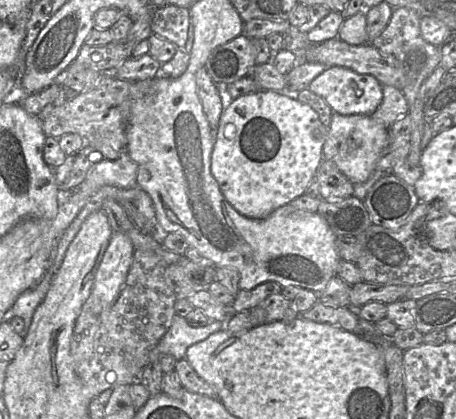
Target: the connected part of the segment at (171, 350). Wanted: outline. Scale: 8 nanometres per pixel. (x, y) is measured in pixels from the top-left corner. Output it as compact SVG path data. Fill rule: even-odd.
M175 314L166 334L156 345L159 355L170 354L177 361L186 358L187 349L207 339L211 334L224 329L226 322L211 321L201 327L193 327L186 318Z

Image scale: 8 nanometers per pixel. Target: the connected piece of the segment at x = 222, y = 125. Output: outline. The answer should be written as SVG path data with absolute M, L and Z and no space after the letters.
M259 90L239 96L232 100L221 115L211 154L211 174L216 179L225 199L238 213L250 219L265 219L277 208L290 204L294 199L304 195L306 188L316 175L322 162L323 146L327 135L328 128L321 122L318 113L308 104L299 101L293 94L287 93L286 91Z

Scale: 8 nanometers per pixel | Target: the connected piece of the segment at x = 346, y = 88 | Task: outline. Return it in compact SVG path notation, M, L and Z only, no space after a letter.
M331 66L314 78L307 87L322 97L334 113L371 115L383 98L382 84L370 74L360 74L343 66Z

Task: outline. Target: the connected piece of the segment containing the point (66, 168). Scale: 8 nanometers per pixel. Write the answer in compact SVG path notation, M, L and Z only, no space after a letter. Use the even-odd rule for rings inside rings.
M86 144L76 154L67 156L64 163L54 169L59 190L67 191L80 185L99 160L99 151Z

